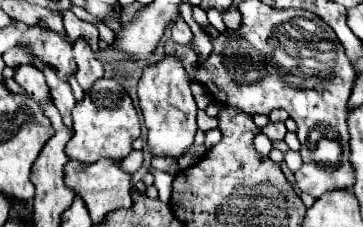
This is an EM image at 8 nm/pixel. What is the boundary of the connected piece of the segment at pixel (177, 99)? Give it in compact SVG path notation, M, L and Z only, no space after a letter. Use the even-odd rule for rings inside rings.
M164 55L160 61L146 65L138 81L138 99L148 127L148 149L152 155L180 157L192 145L196 127L196 103L190 91L190 79L178 55Z

